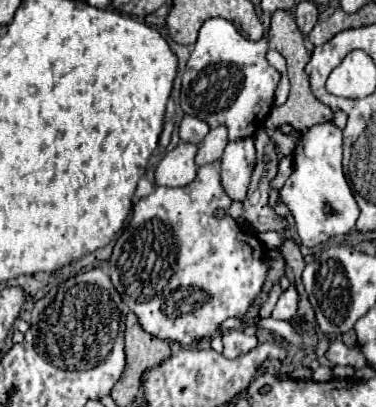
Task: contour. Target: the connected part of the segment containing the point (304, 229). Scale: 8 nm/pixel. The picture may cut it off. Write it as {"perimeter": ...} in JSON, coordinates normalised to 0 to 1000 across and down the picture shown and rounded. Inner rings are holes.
{"perimeter":[[[854,302],[827,312],[816,327],[801,332],[795,356],[779,371],[779,425],[758,445],[758,455],[742,464],[742,499],[758,499],[774,518],[795,577],[801,607],[838,607],[875,582],[918,577],[944,558],[944,543],[955,533],[955,509],[944,489],[934,484],[934,464],[923,455],[923,440],[907,415],[907,317],[896,317],[886,302]]]}

